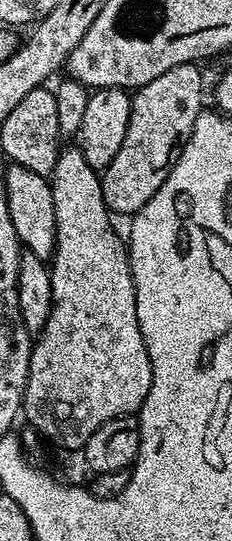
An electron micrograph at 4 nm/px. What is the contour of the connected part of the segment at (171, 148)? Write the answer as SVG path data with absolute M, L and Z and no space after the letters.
M187 62L178 68L170 68L170 72L162 72L162 76L150 80L150 84L139 87L131 95L126 138L122 140L122 148L118 148L118 156L114 156L114 160L110 160L108 167L102 171L100 180L102 196L113 215L137 214L146 200L162 188L181 146L192 135L194 120L198 120L205 105L204 78L198 67Z

